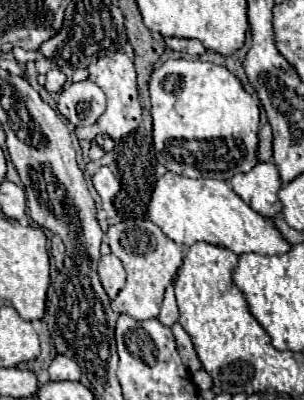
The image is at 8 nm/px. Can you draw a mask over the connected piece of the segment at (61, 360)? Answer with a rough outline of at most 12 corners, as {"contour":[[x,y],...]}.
{"contour":[[57,355],[49,365],[51,381],[79,381],[73,359]]}

